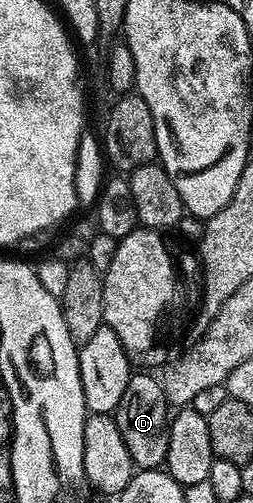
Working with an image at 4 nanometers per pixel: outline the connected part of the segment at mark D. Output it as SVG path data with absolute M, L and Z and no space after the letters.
M138 370L131 375L128 387L124 390L124 398L120 398L116 409L120 438L124 438L124 446L128 446L128 454L138 470L162 468L165 465L172 419L163 381L142 371L146 370Z

